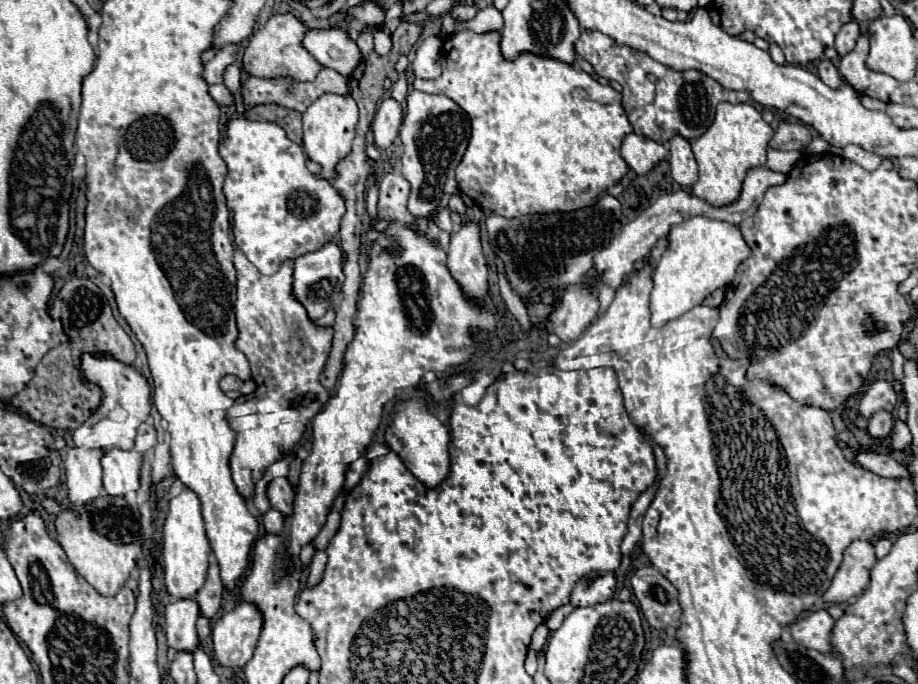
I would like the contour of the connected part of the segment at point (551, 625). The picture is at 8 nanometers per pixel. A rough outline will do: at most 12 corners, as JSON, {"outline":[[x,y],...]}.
{"outline":[[562,605],[546,619],[554,633],[570,615],[572,605]]}

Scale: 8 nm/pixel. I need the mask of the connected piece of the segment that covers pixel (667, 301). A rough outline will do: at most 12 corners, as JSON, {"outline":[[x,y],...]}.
{"outline":[[674,225],[654,269],[654,327],[730,285],[738,225]]}

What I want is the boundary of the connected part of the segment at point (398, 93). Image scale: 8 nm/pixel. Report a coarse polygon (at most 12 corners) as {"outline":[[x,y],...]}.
{"outline":[[398,73],[390,95],[402,105],[408,95],[408,73]]}

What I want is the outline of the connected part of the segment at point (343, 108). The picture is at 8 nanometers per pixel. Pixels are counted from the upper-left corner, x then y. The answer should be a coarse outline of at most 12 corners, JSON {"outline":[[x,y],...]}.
{"outline":[[328,93],[302,115],[302,147],[336,179],[350,153],[358,107]]}

